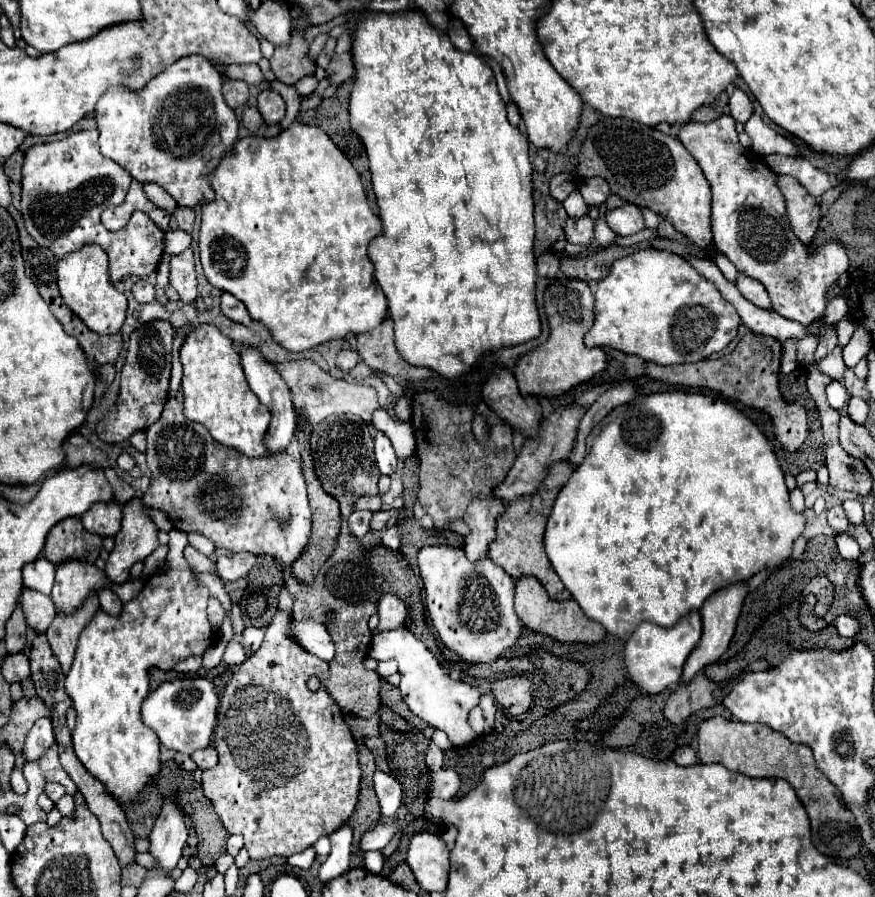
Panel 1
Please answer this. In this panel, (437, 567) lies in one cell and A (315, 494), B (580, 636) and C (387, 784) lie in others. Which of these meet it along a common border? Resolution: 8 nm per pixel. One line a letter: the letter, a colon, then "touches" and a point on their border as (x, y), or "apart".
A: apart
B: touches (514, 605)
C: apart

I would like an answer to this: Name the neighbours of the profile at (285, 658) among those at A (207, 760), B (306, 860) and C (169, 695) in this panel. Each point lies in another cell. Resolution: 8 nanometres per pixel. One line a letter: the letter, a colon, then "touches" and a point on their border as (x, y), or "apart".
A: touches (218, 758)
B: touches (299, 852)
C: touches (216, 720)

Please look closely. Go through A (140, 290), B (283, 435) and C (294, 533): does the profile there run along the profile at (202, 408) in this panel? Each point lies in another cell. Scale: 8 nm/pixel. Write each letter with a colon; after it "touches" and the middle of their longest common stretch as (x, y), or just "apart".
A: apart
B: touches (257, 398)
C: touches (214, 438)

